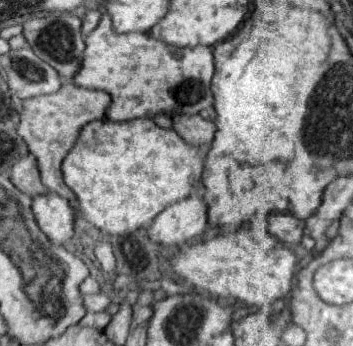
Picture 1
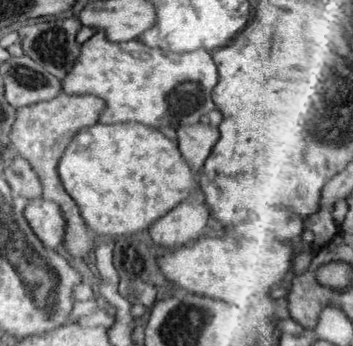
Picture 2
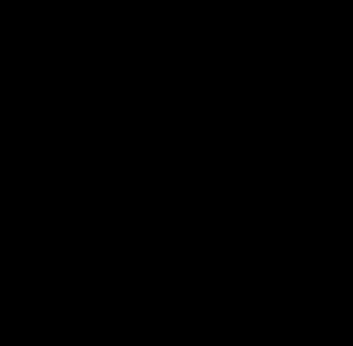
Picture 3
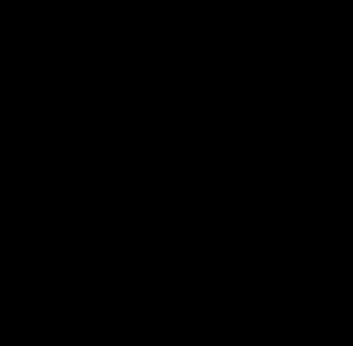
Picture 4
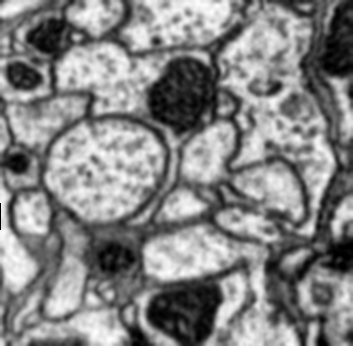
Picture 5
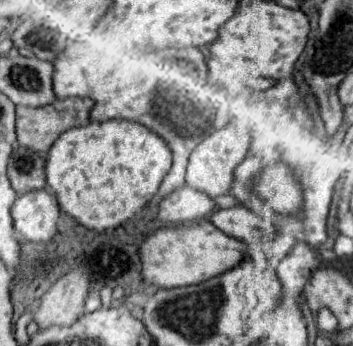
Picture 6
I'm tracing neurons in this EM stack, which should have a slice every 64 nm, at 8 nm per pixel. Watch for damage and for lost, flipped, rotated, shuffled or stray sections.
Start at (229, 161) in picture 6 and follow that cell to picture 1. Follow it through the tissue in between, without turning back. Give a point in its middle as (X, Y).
(196, 130)

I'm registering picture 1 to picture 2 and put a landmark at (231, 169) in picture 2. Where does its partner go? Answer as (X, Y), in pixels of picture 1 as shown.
(232, 163)

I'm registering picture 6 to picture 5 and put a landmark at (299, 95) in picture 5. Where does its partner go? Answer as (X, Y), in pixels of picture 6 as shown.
(293, 92)

